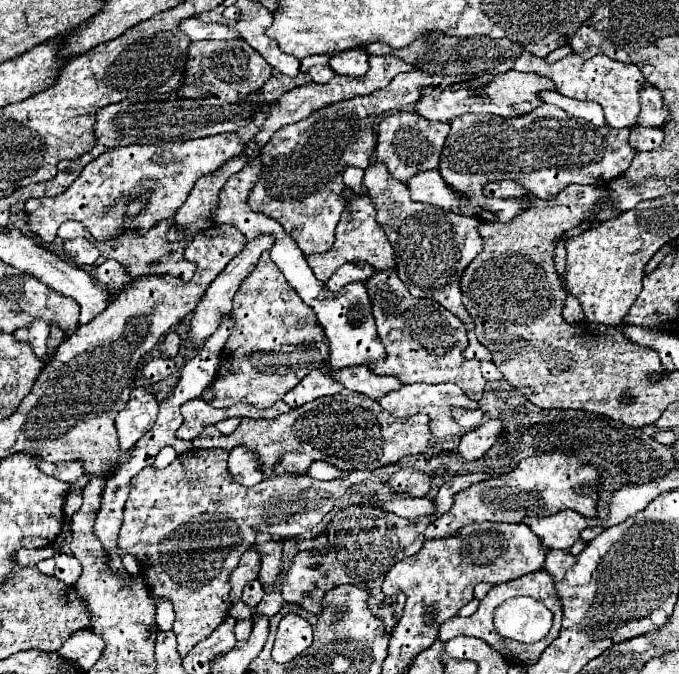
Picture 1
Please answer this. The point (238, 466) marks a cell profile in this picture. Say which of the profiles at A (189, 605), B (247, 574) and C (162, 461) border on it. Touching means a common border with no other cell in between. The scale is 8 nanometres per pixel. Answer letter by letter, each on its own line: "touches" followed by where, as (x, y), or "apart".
A: touches (235, 479)
B: apart
C: apart

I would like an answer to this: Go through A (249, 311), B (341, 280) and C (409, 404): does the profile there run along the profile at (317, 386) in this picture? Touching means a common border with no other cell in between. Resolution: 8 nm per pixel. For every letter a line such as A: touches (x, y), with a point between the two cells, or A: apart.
A: touches (301, 380)
B: apart
C: apart

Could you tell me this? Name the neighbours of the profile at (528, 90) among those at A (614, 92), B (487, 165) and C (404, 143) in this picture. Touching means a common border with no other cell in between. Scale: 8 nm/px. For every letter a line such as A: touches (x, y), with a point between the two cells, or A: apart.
A: touches (536, 74)
B: touches (495, 114)
C: touches (431, 120)

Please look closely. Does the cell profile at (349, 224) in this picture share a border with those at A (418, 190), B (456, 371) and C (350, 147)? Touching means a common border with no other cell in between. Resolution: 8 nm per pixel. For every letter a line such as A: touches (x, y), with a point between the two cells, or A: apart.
A: apart
B: touches (384, 270)
C: touches (335, 228)

